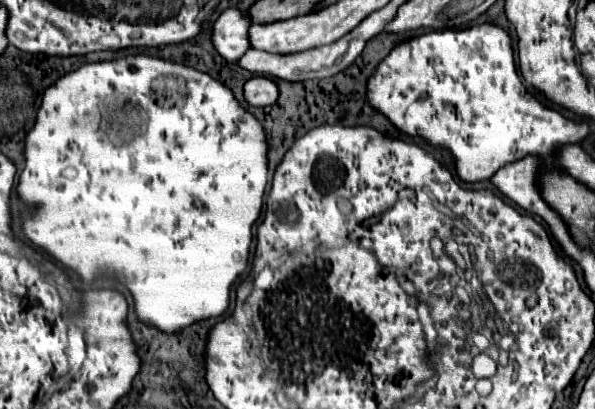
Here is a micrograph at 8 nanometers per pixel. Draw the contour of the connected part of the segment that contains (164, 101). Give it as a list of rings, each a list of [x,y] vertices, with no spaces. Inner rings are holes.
[[[144,54],[84,64],[82,68],[58,78],[52,86],[44,90],[36,122],[32,124],[32,128],[28,130],[24,138],[26,164],[16,186],[20,208],[22,208],[20,212],[22,234],[34,244],[40,244],[62,266],[76,272],[84,284],[92,284],[96,278],[112,278],[112,274],[120,278],[134,298],[134,312],[142,324],[150,324],[164,334],[182,332],[184,328],[200,320],[218,318],[220,314],[224,314],[230,306],[232,284],[248,268],[248,256],[250,256],[250,246],[253,240],[252,228],[262,212],[264,192],[268,184],[268,150],[270,150],[270,144],[266,138],[264,124],[236,100],[234,92],[226,84],[222,84],[220,80],[212,78],[206,72],[200,72],[180,62],[162,60],[162,58],[144,56]],[[214,128],[218,128],[218,144],[212,142]]]

